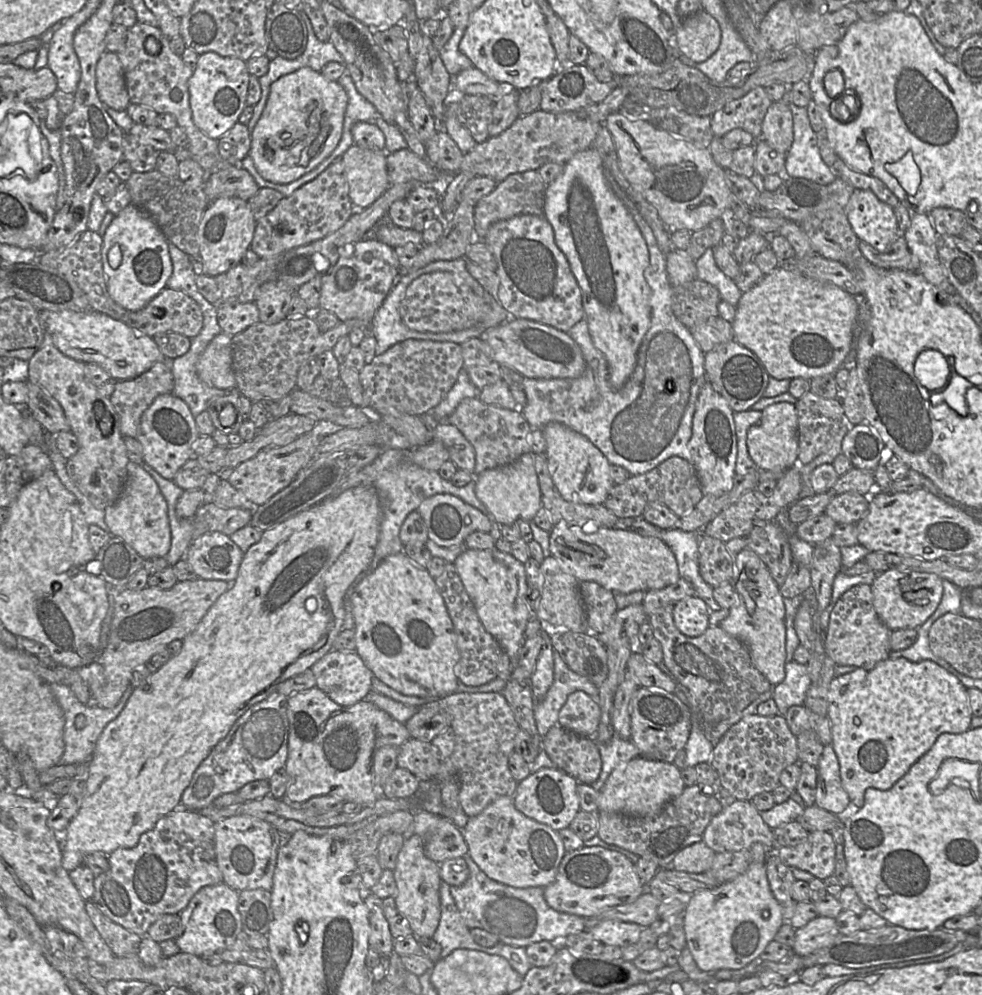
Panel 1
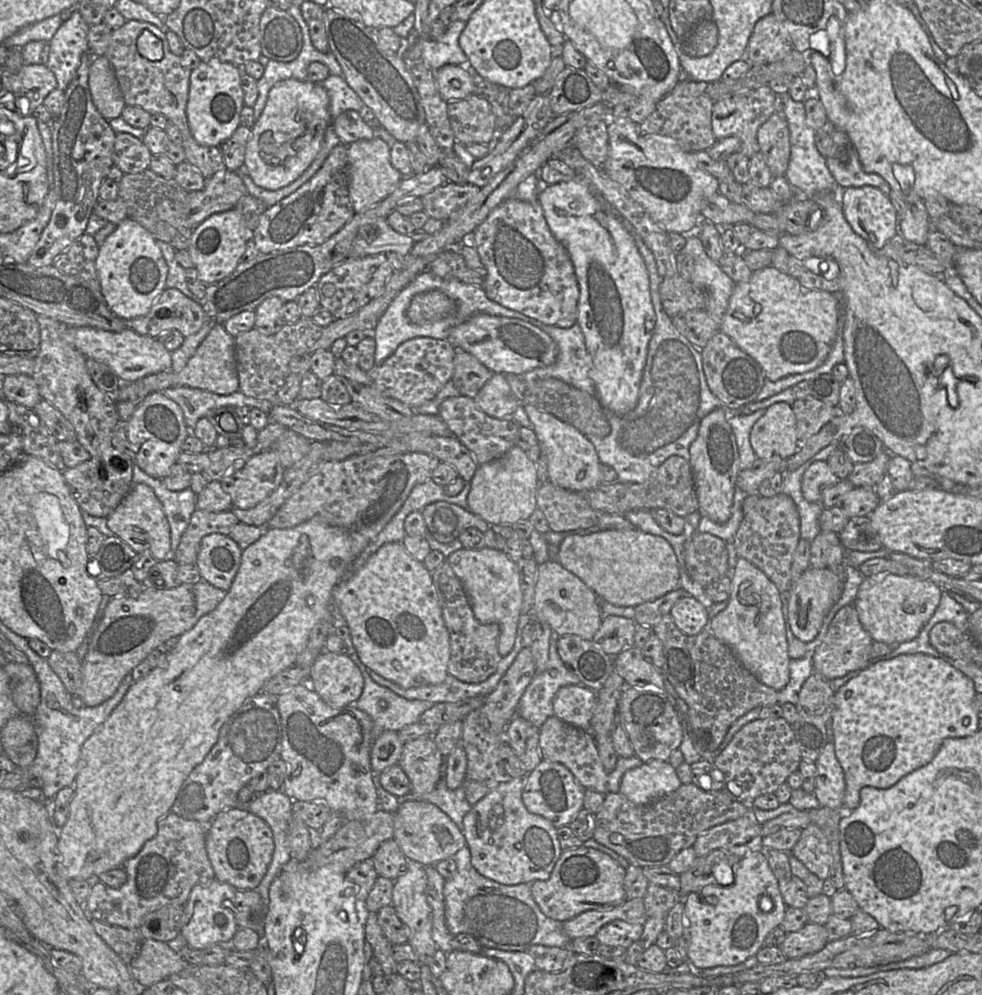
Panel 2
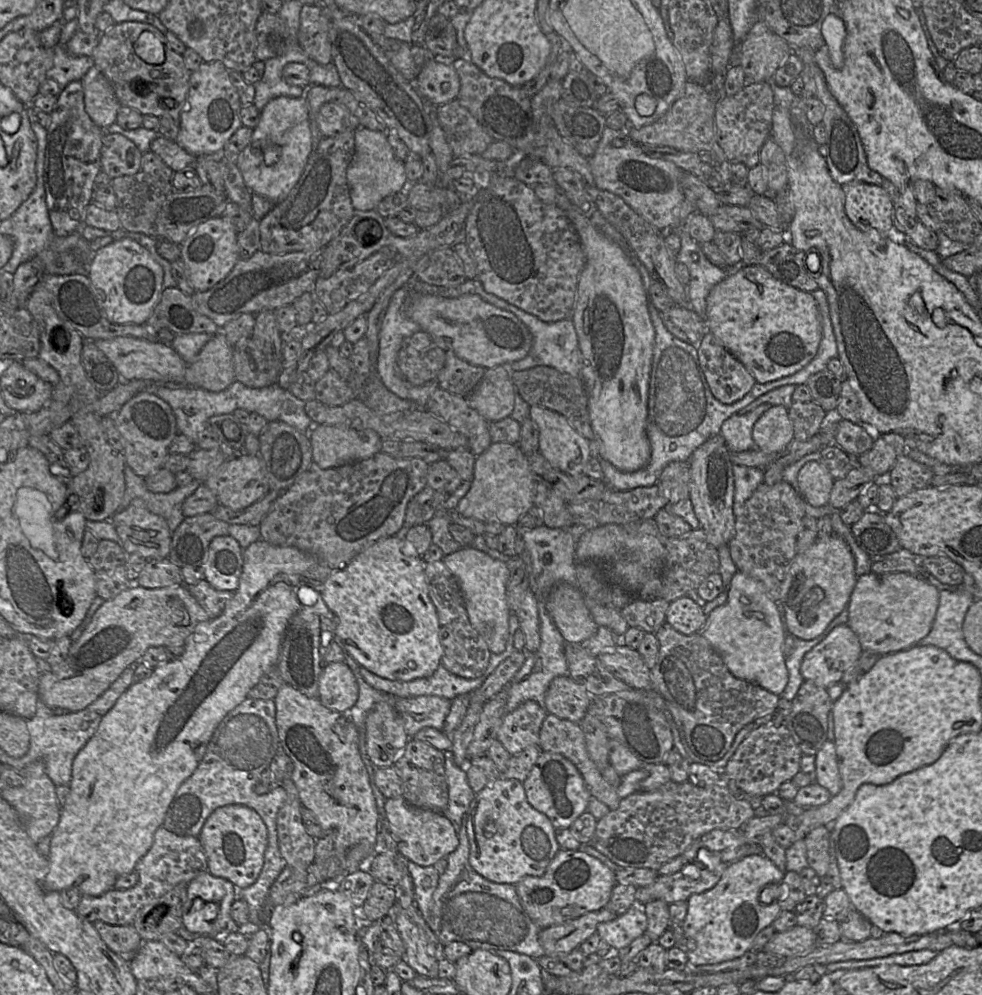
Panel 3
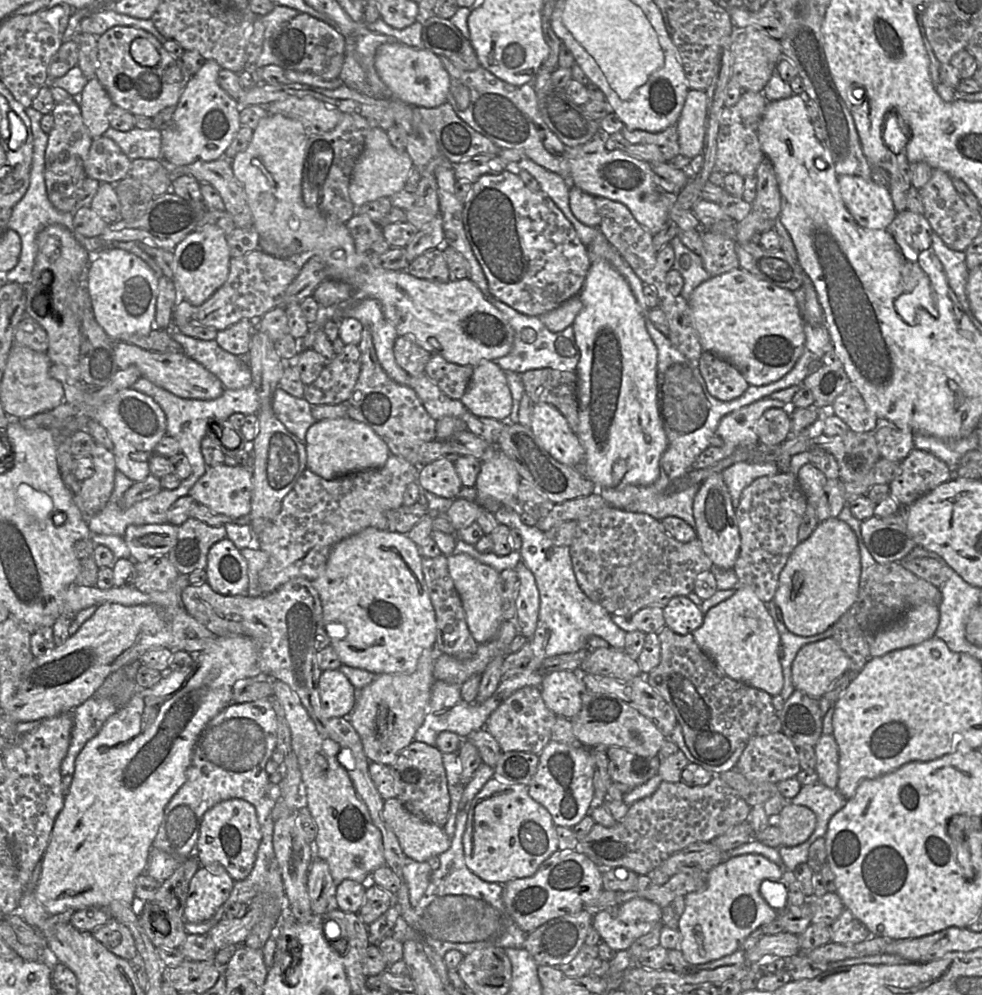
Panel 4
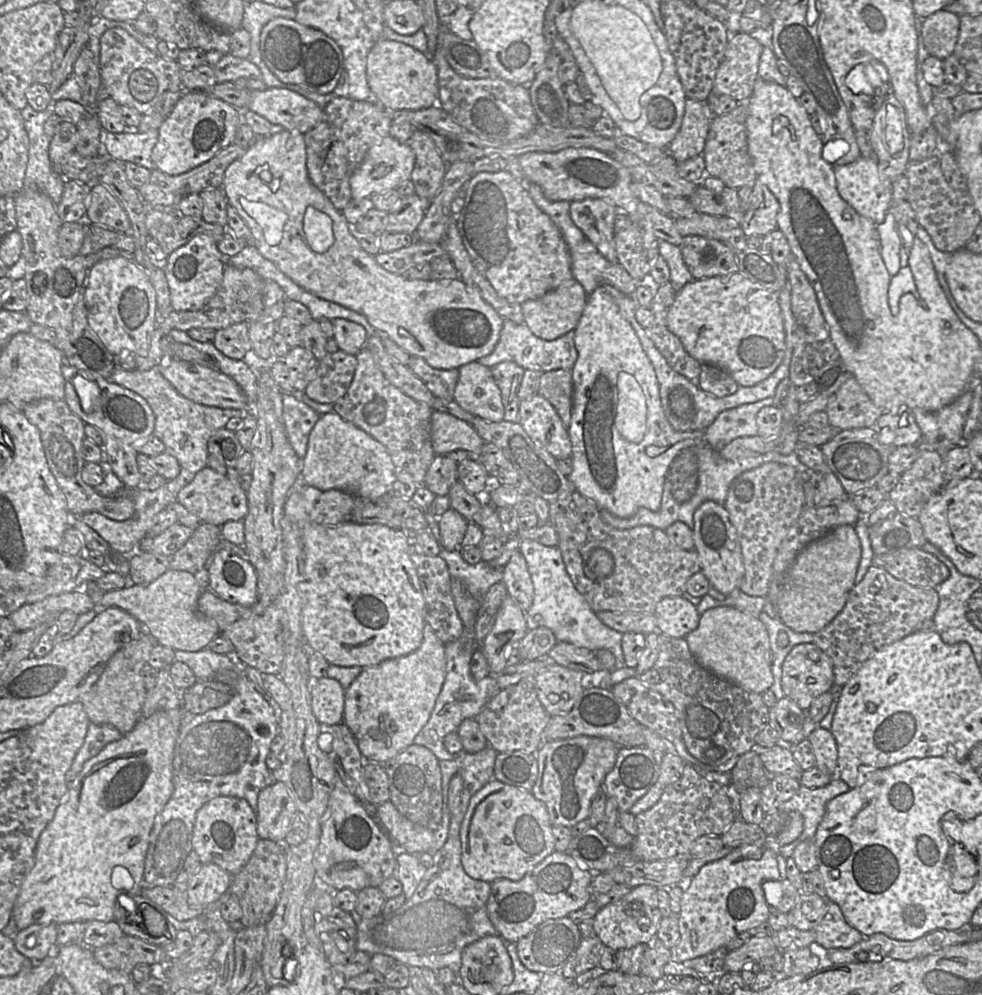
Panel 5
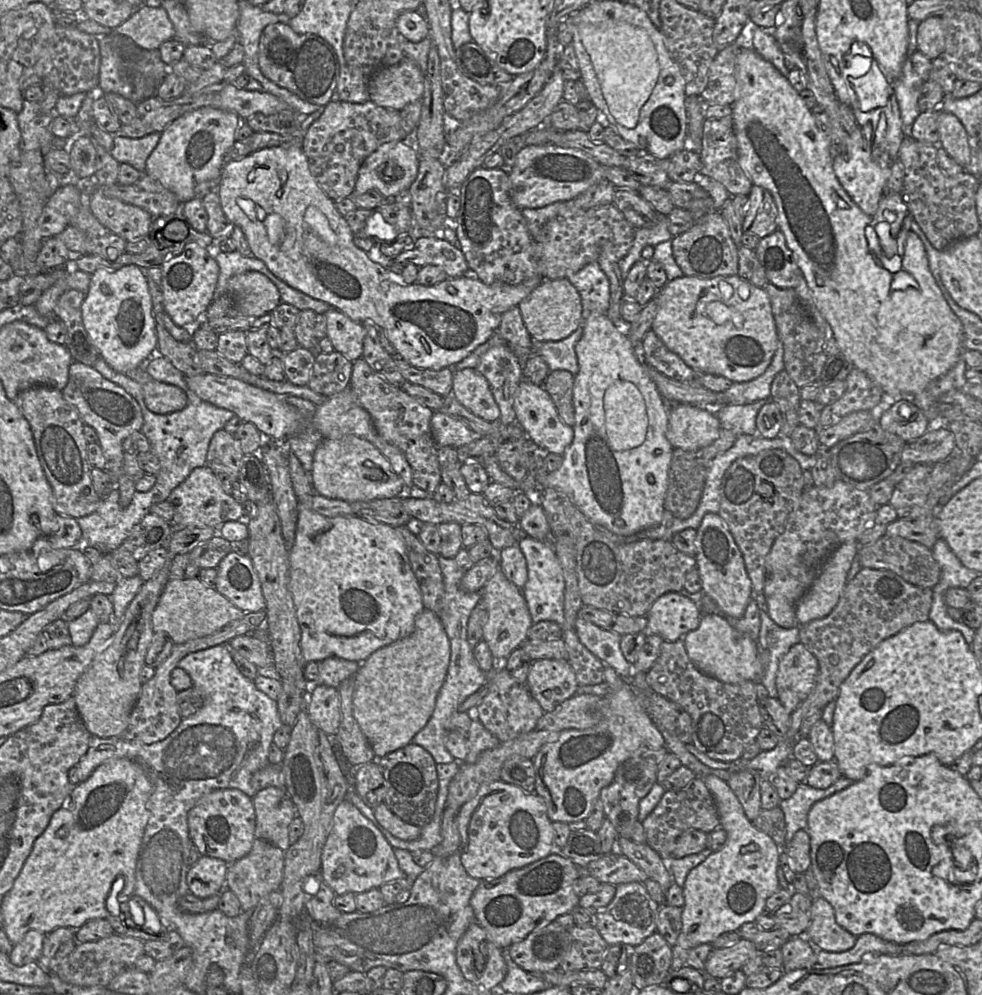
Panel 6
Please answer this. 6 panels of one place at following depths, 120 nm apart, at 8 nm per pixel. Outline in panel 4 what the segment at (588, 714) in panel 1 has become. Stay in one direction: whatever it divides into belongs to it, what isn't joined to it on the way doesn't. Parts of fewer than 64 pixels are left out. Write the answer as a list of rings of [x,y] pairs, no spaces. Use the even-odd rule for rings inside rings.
[[[559,670],[543,677],[540,693],[557,717],[572,719],[581,710],[586,689],[579,672]]]

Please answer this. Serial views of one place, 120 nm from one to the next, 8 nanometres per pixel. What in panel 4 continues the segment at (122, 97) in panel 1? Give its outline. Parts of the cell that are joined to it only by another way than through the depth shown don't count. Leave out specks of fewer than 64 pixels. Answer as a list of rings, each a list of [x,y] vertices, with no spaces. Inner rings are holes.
[[[97,77],[87,81],[80,94],[79,105],[91,137],[101,137],[110,127],[108,113],[113,103]]]

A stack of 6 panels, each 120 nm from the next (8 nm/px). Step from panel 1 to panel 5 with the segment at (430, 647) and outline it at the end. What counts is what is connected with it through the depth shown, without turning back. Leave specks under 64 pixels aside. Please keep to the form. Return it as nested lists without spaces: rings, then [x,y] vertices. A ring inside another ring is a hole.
[[[347,520],[336,525],[309,522],[302,532],[305,576],[298,591],[302,598],[302,630],[310,652],[319,652],[333,665],[368,667],[405,656],[419,648],[424,637],[425,597],[409,555],[414,537],[383,524]]]

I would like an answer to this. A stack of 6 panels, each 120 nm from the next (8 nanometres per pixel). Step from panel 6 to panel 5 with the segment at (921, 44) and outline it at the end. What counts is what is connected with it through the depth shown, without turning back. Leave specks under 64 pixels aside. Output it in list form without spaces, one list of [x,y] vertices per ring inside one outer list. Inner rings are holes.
[[[945,9],[926,17],[922,23],[922,37],[928,53],[941,60],[953,54],[959,27],[960,16]]]

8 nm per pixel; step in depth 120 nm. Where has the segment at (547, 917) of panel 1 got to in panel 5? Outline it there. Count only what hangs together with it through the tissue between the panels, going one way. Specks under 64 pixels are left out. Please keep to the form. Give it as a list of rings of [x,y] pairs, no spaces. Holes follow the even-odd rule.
[[[488,745],[476,753],[454,755],[458,773],[463,779],[463,791],[458,813],[450,814],[450,827],[443,847],[433,855],[433,865],[426,870],[413,895],[396,911],[364,919],[356,912],[352,916],[357,925],[357,951],[370,955],[386,954],[408,967],[425,967],[437,971],[449,967],[458,973],[463,949],[485,937],[499,935],[486,908],[491,883],[471,878],[461,863],[460,827],[472,796],[494,779],[498,752]]]

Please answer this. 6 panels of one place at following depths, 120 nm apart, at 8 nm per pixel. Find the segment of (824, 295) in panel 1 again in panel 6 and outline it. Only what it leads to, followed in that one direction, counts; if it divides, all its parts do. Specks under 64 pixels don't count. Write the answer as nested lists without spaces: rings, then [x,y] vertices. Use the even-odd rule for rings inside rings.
[[[738,274],[732,276],[717,276],[710,279],[683,275],[682,277],[667,281],[667,283],[661,289],[658,289],[656,291],[654,297],[657,303],[657,312],[653,320],[651,330],[655,332],[655,334],[671,352],[677,354],[691,368],[698,370],[704,374],[710,373],[721,375],[733,382],[746,382],[763,374],[769,366],[772,357],[777,349],[779,338],[772,314],[770,299],[763,288],[755,286],[748,280],[740,277]],[[741,285],[746,285],[749,290],[749,297],[747,299],[742,299],[738,294],[738,289]]]

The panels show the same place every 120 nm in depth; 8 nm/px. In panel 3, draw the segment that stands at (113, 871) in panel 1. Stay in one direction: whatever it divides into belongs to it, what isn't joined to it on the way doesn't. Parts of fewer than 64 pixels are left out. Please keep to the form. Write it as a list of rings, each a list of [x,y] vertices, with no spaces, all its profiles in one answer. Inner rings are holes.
[[[160,826],[154,835],[149,851],[137,862],[137,884],[129,889],[111,889],[100,896],[82,895],[76,913],[94,923],[130,925],[138,911],[153,899],[159,898],[178,884],[189,884],[200,873],[208,870],[208,863],[199,837],[178,836]]]

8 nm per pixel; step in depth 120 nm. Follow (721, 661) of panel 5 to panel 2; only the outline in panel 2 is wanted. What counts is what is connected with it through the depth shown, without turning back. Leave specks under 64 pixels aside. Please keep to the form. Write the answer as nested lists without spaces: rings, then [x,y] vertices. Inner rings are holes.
[[[738,558],[735,568],[730,571],[730,575],[731,594],[727,607],[710,620],[708,629],[732,650],[740,663],[761,683],[779,691],[789,682],[788,664],[790,660],[782,615],[782,594],[763,571],[745,558]]]

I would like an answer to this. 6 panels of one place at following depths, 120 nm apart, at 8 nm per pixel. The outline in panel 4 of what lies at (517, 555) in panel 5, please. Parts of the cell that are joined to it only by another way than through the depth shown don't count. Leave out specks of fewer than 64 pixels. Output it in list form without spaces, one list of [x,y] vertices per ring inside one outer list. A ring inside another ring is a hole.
[[[523,561],[514,569],[518,577],[518,594],[516,598],[515,622],[519,633],[528,640],[535,633],[539,615],[539,591],[532,572]]]

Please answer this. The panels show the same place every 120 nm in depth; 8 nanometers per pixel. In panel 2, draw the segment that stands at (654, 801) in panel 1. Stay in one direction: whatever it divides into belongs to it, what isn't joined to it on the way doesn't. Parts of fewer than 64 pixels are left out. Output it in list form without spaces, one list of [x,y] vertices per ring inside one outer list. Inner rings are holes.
[[[651,760],[623,775],[619,793],[634,803],[649,804],[675,791],[681,784],[668,761]]]

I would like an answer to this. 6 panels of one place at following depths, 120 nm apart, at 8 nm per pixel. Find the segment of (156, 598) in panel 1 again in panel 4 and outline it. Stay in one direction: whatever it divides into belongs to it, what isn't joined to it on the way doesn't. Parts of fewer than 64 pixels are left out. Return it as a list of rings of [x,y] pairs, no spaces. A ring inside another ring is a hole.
[[[103,604],[64,644],[55,646],[44,656],[35,657],[28,664],[12,698],[12,709],[3,713],[20,723],[71,712],[91,698],[110,674],[140,659],[147,651],[174,648],[189,653],[201,652],[216,637],[191,617],[183,606],[171,626],[165,621],[163,610],[153,605]]]

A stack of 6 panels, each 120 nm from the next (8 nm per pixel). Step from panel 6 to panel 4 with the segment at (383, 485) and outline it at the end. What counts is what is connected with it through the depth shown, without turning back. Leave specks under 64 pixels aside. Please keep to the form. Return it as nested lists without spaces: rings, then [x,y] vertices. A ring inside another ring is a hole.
[[[348,416],[315,422],[306,434],[307,467],[318,476],[332,480],[337,477],[383,467],[390,456],[385,441],[368,425]]]

